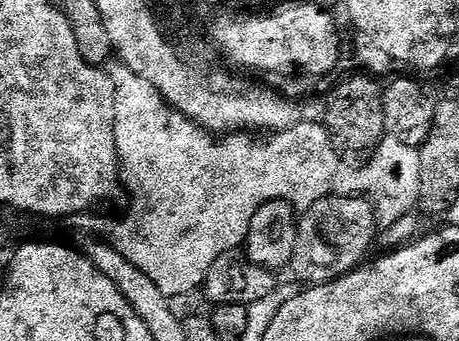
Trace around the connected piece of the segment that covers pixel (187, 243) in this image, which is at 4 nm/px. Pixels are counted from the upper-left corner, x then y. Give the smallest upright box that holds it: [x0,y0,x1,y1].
[72,59,422,297]

